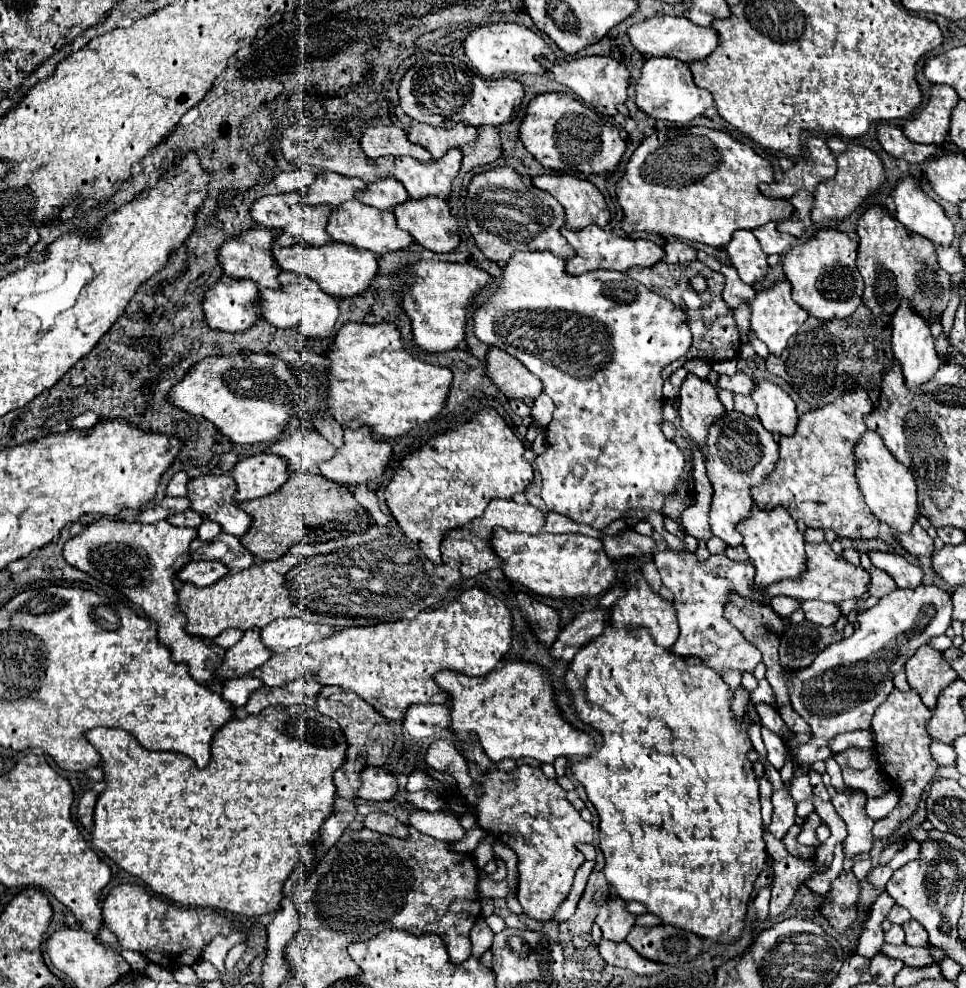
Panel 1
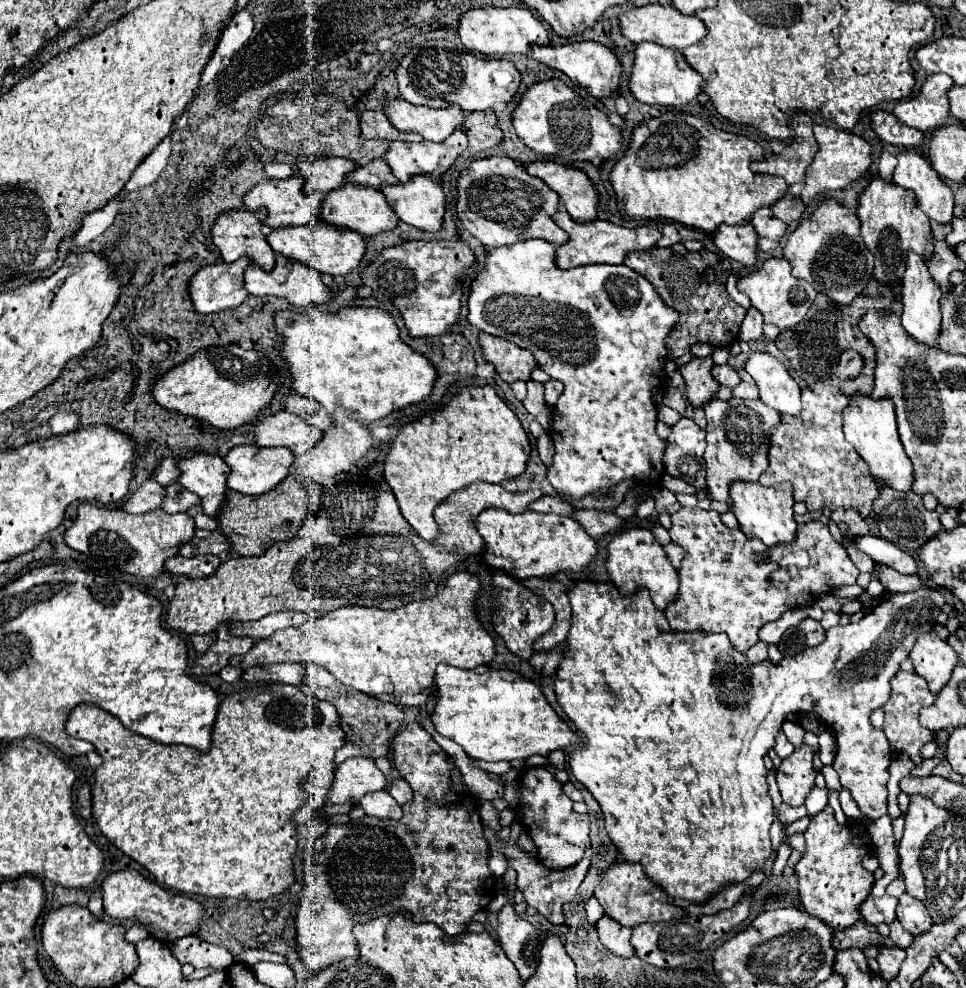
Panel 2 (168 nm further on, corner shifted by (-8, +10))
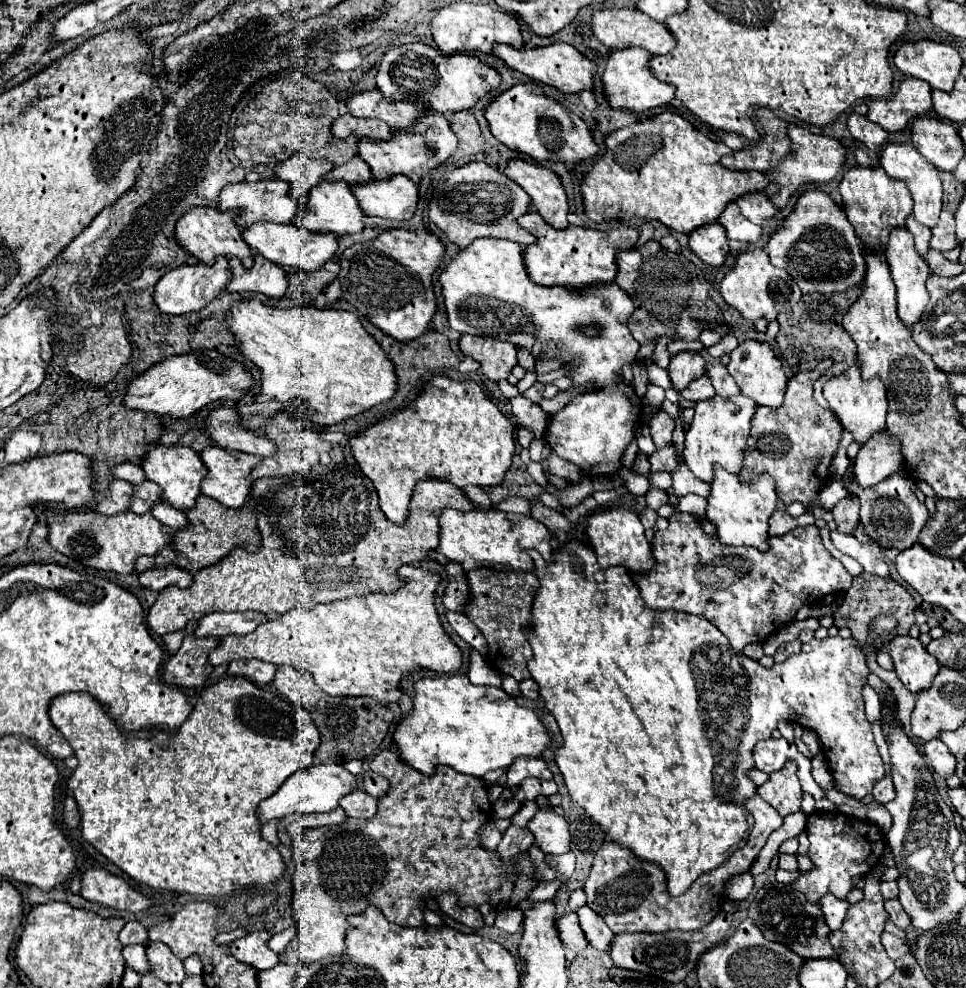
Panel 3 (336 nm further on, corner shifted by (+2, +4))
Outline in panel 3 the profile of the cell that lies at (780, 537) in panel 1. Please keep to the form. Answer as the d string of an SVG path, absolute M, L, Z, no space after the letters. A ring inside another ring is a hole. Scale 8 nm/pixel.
M715 467L715 479L711 481L711 493L707 495L707 519L715 525L717 537L725 545L751 545L759 551L767 547L769 517L777 509L775 481L763 473L753 481L743 481L723 467Z

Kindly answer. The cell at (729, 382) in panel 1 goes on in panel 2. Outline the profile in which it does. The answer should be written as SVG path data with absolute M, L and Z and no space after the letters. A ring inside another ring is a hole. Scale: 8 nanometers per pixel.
M715 365L713 369L711 369L711 373L713 373L713 377L721 383L721 385L725 385L725 387L737 387L739 383L741 383L741 377L739 377L739 373L737 373L737 369L733 369L733 367L729 367L729 365Z

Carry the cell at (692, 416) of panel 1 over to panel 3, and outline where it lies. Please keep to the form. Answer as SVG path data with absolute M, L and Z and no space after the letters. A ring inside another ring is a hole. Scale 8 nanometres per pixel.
M683 351L675 357L671 357L671 363L667 367L669 377L673 381L673 387L677 391L683 391L683 387L687 387L693 379L699 379L705 373L705 359L699 353L693 351Z

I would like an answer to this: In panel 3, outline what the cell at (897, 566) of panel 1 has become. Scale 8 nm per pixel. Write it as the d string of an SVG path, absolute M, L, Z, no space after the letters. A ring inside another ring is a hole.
M831 531L829 537L831 537L831 543L841 553L857 559L867 573L873 573L873 575L879 575L879 577L889 577L889 567L883 561L883 557L879 553L879 547L871 539L861 541L857 537L841 533L841 531Z

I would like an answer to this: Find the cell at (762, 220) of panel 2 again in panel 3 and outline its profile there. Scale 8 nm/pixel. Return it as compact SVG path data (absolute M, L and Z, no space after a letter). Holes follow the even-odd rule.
M729 203L723 211L723 215L719 215L717 223L725 229L725 235L729 239L737 239L737 241L745 241L745 243L755 243L761 237L761 227L747 221L741 213L739 207L735 203Z

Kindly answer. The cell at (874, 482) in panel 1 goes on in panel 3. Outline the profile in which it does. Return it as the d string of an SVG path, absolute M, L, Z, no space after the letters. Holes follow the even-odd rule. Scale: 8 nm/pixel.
M859 357L855 359L855 363L843 371L837 377L827 379L827 383L823 385L823 395L829 401L833 413L837 415L837 419L841 421L845 431L851 431L857 443L865 443L875 431L883 431L885 429L885 415L887 415L887 397L885 397L885 385L879 379L879 375L871 381L861 379L861 361Z

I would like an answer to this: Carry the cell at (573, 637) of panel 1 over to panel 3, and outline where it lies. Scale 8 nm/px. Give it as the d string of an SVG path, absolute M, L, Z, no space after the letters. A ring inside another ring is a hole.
M525 679L525 681L521 681L519 689L521 689L523 697L527 697L527 699L537 699L537 697L539 697L539 687L537 687L537 683L535 683L533 679Z

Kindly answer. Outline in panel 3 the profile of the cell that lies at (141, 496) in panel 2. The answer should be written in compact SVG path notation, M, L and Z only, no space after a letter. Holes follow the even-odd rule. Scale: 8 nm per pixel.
M113 479L107 487L105 497L97 503L97 511L103 515L117 515L129 509L129 499L131 499L131 491L133 485L121 479Z

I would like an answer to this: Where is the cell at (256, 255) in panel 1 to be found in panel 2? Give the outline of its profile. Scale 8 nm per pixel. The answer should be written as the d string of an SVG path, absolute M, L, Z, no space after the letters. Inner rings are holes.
M227 211L213 225L213 243L221 251L225 263L239 257L253 259L265 271L275 265L275 251L263 233L263 211Z

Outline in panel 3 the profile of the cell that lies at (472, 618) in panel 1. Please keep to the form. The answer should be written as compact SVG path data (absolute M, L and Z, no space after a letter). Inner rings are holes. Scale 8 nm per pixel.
M419 565L399 567L399 577L405 581L395 593L371 593L363 597L349 597L331 603L315 605L313 609L303 609L301 605L291 611L277 615L257 627L251 635L227 635L219 641L217 649L209 651L211 665L231 663L233 659L261 659L273 665L293 665L299 671L313 675L315 683L329 695L369 695L381 703L399 701L401 691L397 683L417 669L429 669L437 673L455 673L461 667L461 651L449 639L441 627L439 615L435 611L435 589L439 585L439 575L427 571Z

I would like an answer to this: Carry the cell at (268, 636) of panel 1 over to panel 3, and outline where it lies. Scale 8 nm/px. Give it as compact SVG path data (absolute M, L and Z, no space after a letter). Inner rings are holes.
M235 611L235 613L209 613L199 619L199 625L195 629L197 637L215 637L223 639L225 635L247 635L255 631L267 617L263 613L255 611Z

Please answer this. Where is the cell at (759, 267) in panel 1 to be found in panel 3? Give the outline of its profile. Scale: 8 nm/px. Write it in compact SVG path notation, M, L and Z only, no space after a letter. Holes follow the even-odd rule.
M707 223L689 235L691 251L709 265L723 265L729 253L727 235L719 223Z

